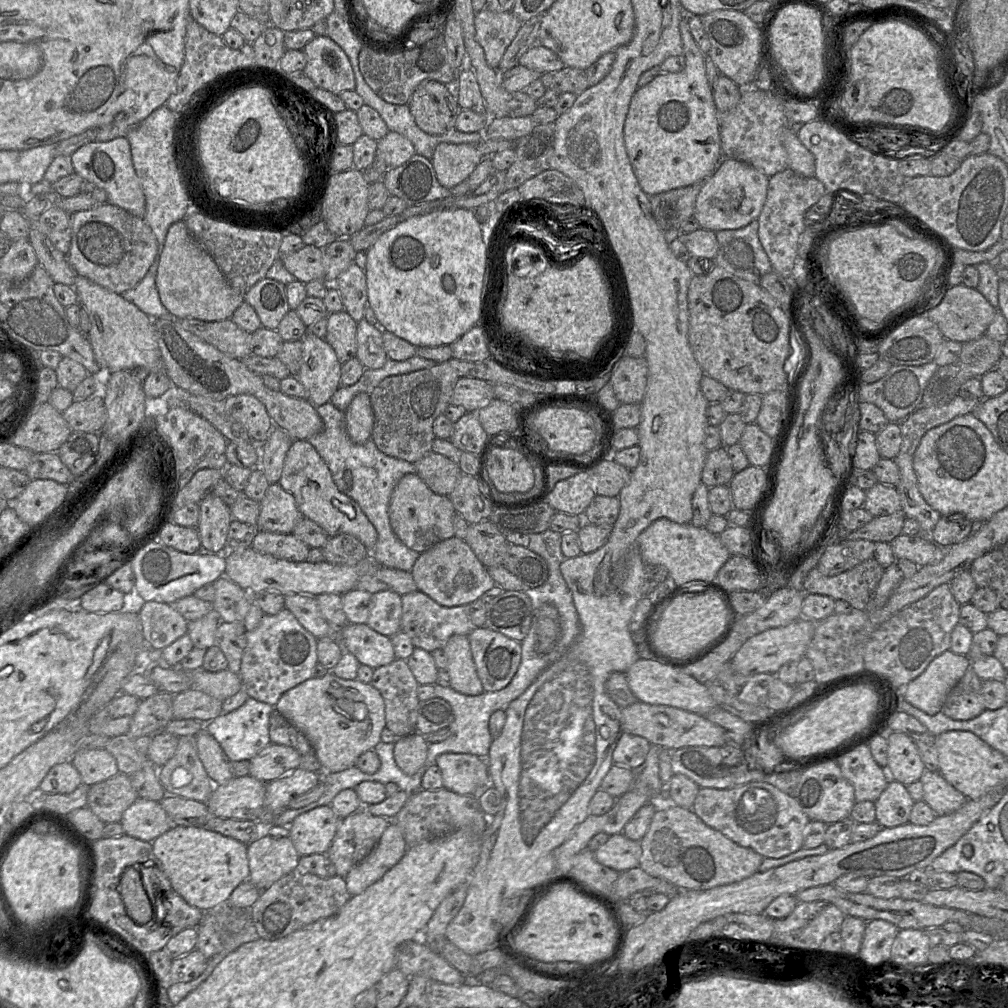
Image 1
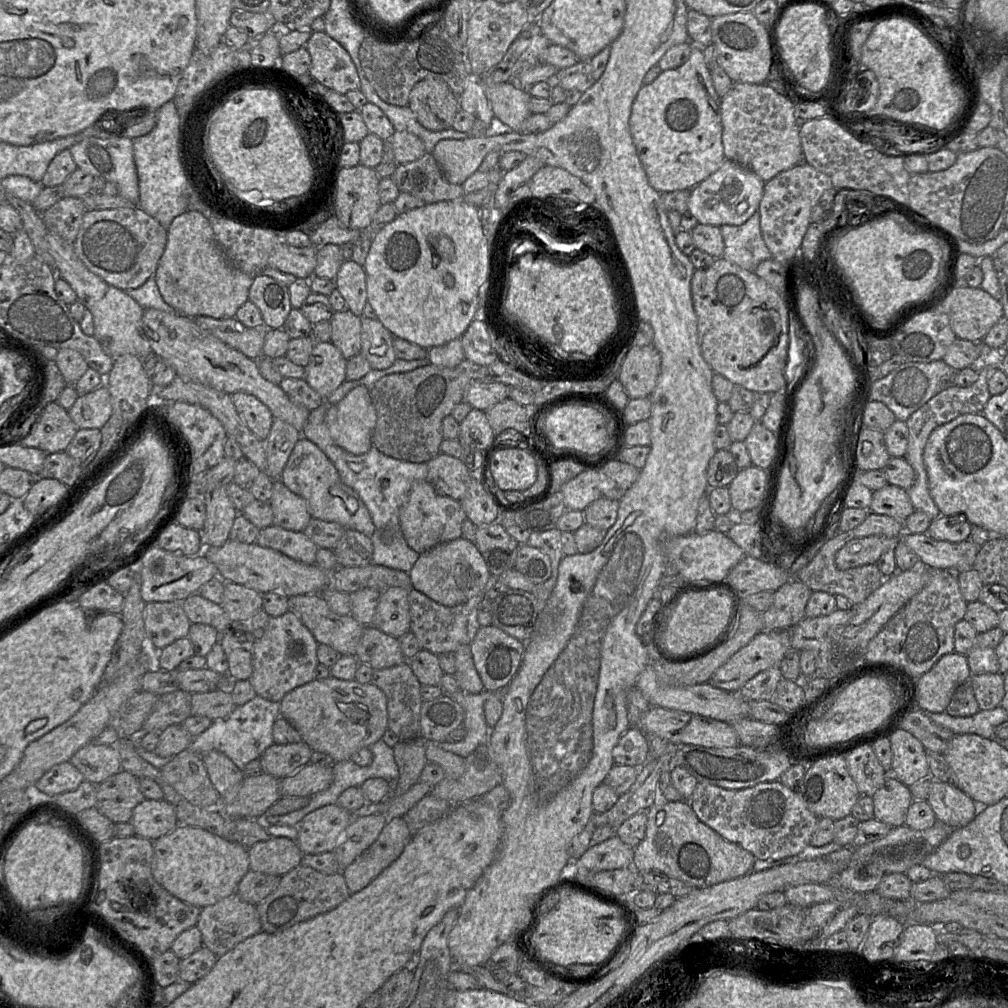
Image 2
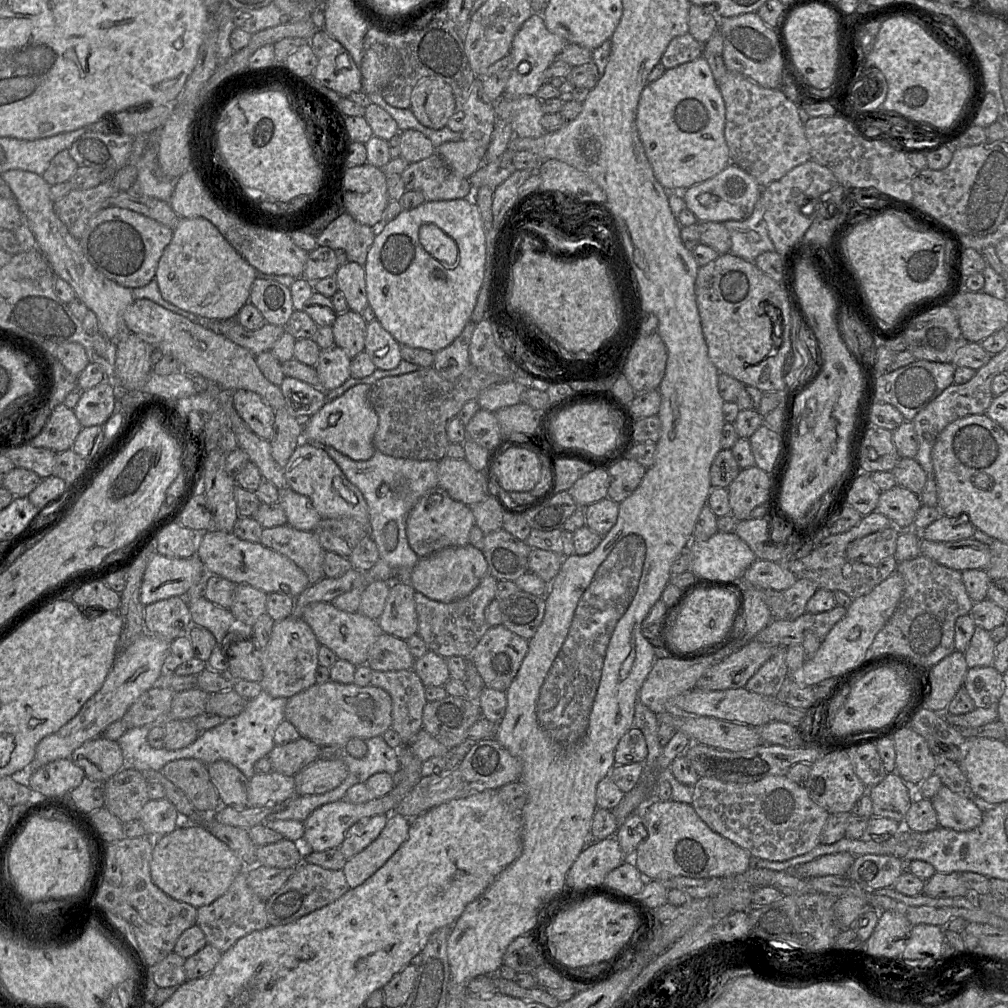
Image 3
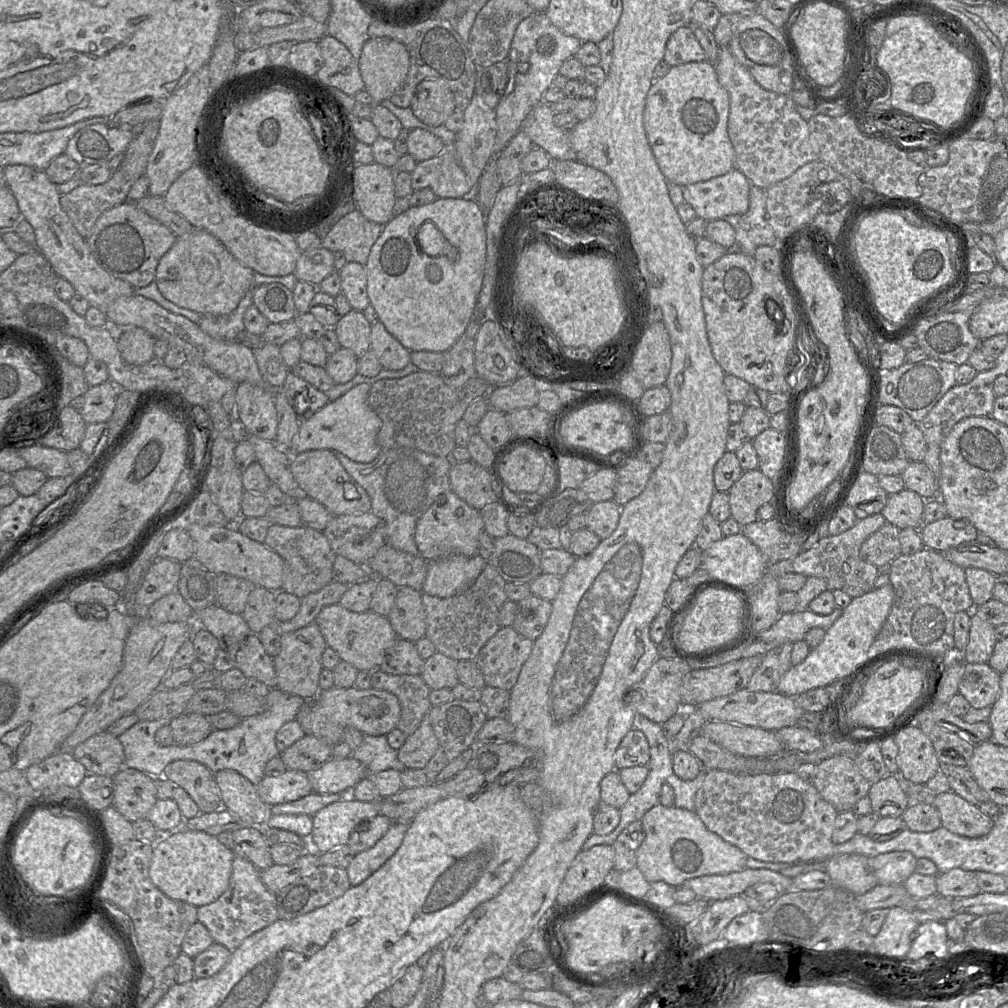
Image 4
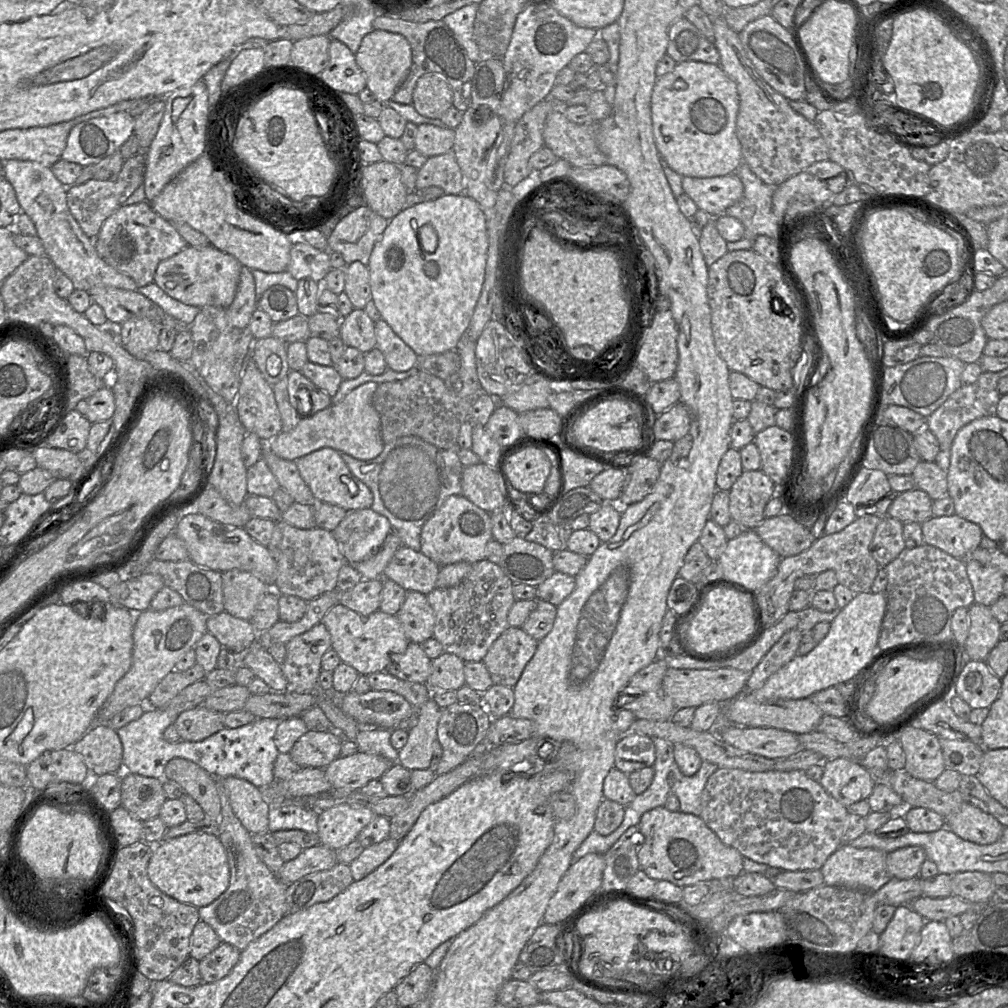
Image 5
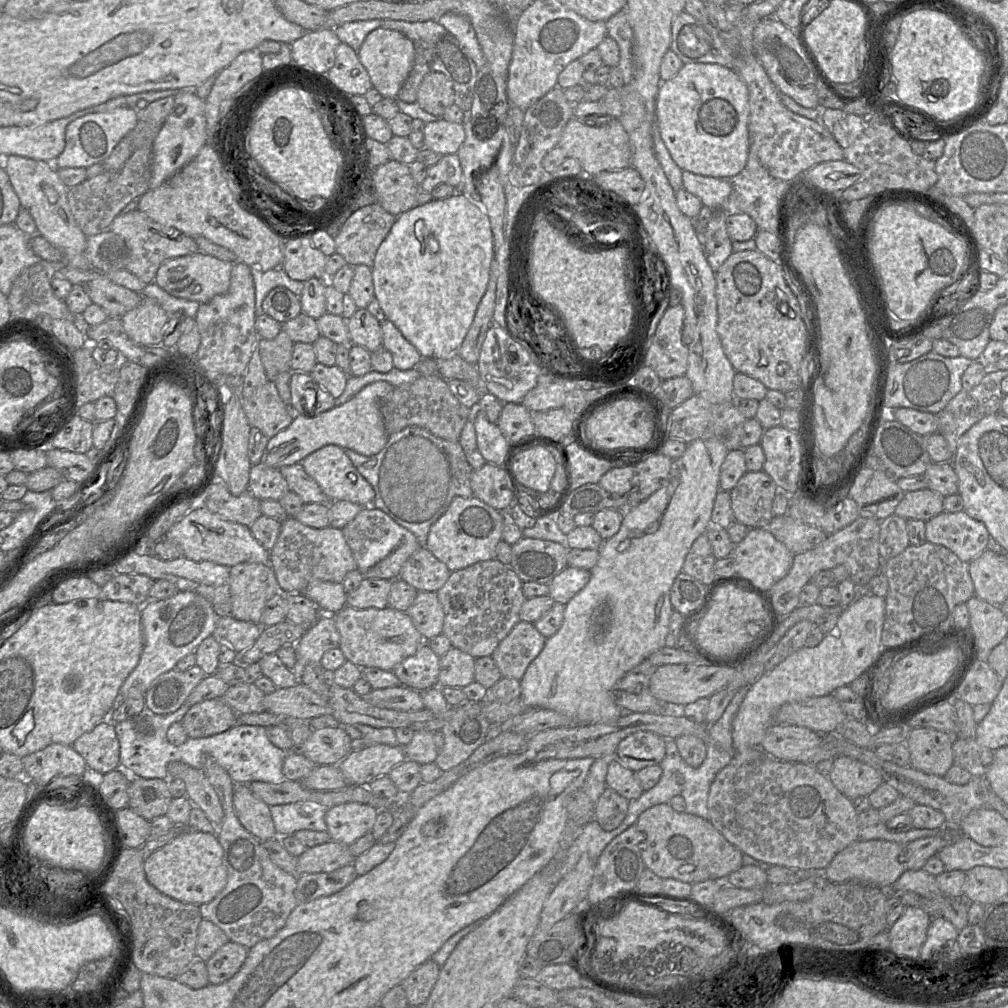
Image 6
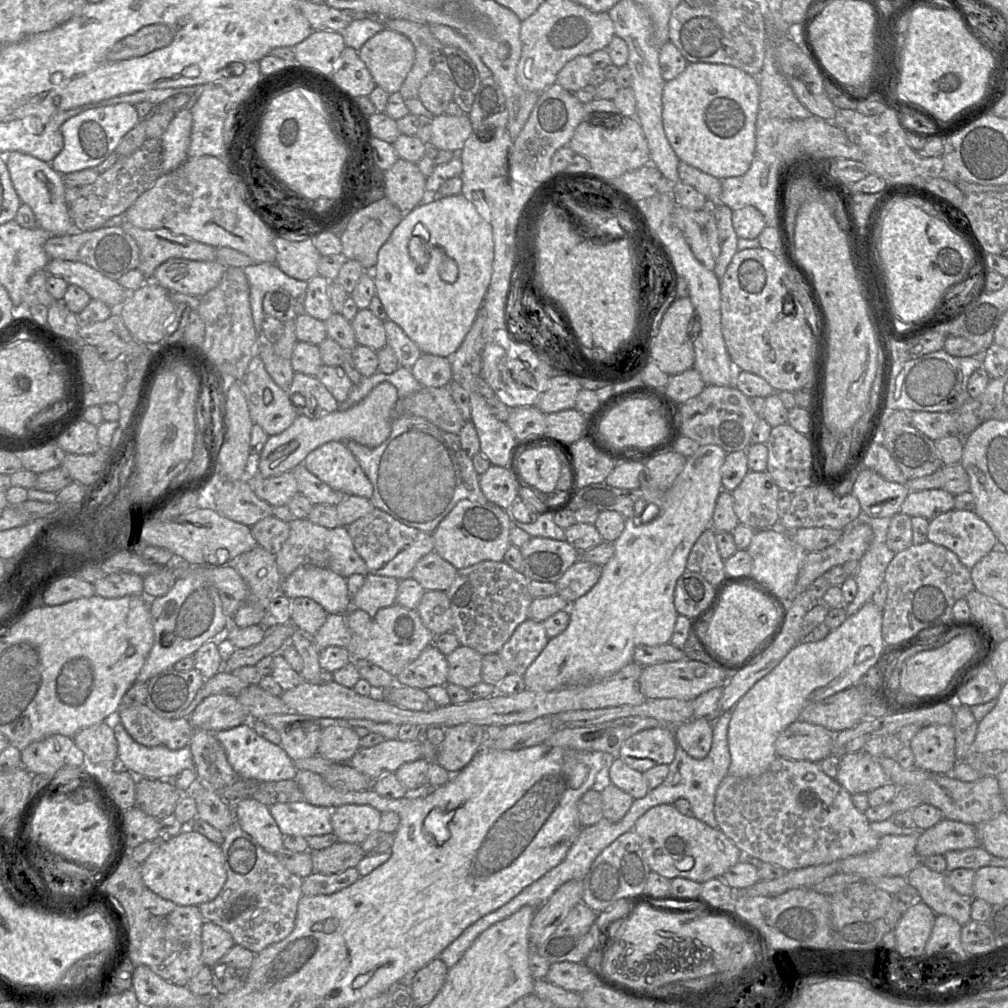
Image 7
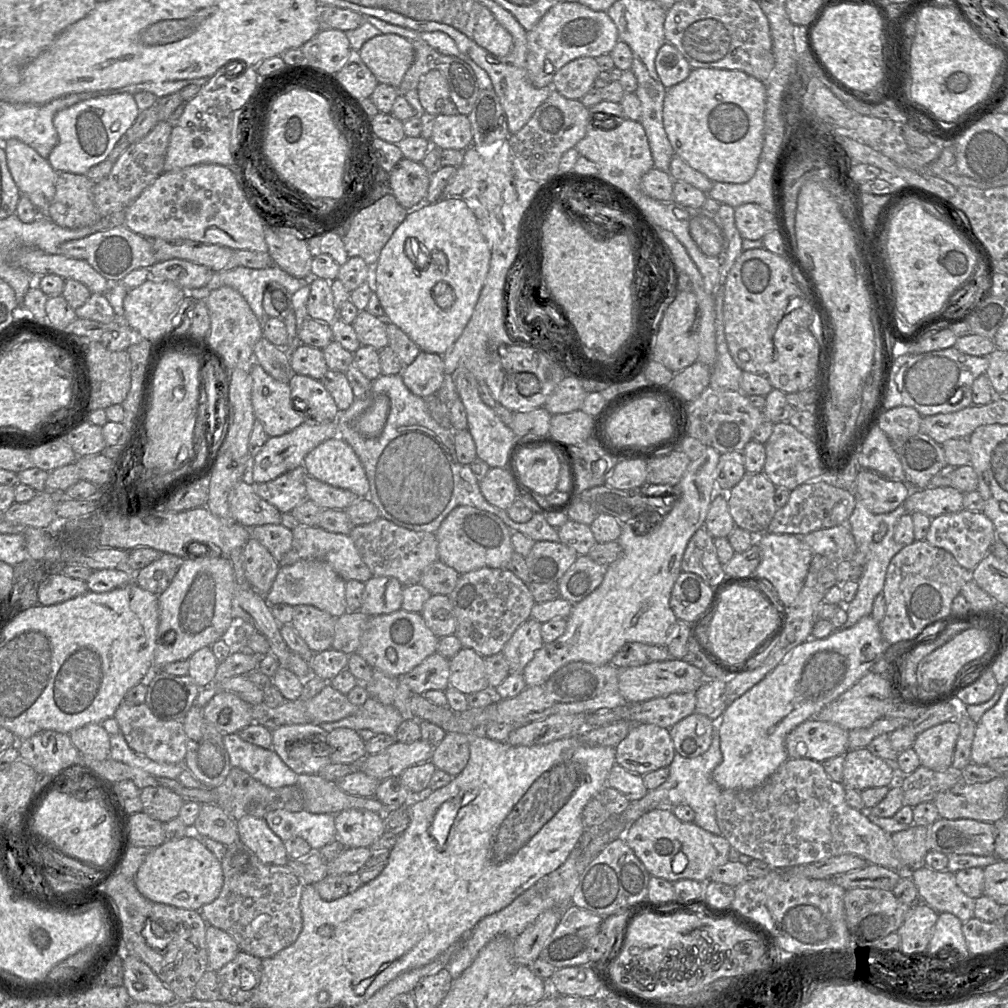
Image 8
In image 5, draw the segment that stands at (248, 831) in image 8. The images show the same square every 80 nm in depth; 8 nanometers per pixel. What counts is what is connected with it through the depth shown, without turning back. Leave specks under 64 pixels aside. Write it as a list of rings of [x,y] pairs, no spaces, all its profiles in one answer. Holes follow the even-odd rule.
[[[233,776],[221,779],[230,805],[241,824],[251,833],[268,831],[270,803],[259,789],[247,780]]]

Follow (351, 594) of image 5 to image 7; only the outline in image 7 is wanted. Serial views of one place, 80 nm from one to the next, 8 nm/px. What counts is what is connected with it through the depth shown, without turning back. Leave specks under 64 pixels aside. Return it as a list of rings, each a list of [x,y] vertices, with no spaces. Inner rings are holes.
[[[367,574],[360,590],[351,597],[351,608],[375,614],[396,603],[399,581],[392,577]]]

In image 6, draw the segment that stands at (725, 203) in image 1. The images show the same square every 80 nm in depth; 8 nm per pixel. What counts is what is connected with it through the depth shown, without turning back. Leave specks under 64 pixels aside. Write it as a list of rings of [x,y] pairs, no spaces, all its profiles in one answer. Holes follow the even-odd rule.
[[[689,171],[682,172],[682,186],[711,209],[720,209],[732,189],[728,179],[698,175]]]

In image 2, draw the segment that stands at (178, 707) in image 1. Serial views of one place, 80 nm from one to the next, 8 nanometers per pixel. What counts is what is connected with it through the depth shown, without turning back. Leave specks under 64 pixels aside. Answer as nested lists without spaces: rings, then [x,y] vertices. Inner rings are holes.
[[[213,690],[191,694],[192,716],[204,716],[214,721],[227,717],[235,708],[230,692]]]

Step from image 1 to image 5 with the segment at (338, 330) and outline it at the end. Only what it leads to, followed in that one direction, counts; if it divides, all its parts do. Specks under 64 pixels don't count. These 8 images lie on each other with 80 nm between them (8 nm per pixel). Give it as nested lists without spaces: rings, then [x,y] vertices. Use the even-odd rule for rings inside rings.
[[[356,309],[340,320],[340,338],[346,347],[366,353],[376,347],[375,322],[364,309]]]

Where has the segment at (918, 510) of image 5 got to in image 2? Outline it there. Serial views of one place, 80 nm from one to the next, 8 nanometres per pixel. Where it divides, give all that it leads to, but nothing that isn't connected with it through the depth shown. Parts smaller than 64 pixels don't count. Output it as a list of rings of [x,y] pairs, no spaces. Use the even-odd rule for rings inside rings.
[[[887,484],[883,488],[873,491],[868,511],[888,515],[904,522],[915,511],[915,508],[907,490]]]

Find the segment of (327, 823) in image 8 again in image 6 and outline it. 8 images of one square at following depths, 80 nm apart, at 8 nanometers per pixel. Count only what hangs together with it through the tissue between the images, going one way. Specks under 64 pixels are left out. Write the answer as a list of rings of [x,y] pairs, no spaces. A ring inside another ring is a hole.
[[[311,801],[270,806],[278,837],[293,835],[299,830],[327,831],[327,808]]]

